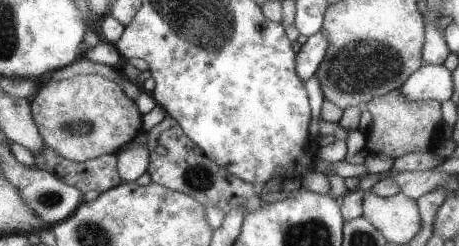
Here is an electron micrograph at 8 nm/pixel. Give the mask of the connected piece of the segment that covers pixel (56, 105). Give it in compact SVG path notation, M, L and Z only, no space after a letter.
M98 74L50 81L35 92L30 107L44 144L72 161L116 155L143 131L142 114L137 103L117 82Z

